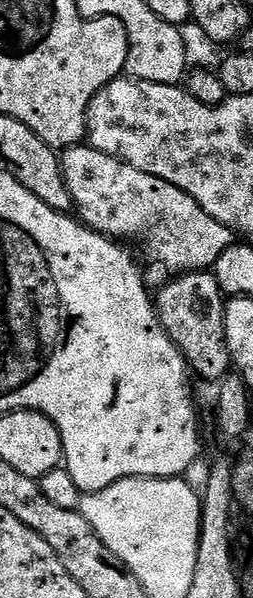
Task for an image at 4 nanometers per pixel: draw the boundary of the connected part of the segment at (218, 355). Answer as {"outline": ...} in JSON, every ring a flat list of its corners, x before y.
{"outline":[[196,270,193,274,182,274,163,283,159,289,160,291,158,291,157,294,155,291,154,294,154,305,156,307,160,323,163,324,164,331,168,333,168,339,171,342,174,342,177,348,179,348,181,354,184,355,184,359,188,362,191,373,193,375,201,374,204,378,212,378,211,380,219,380,223,378,225,374,229,373,230,367,233,365,233,360,232,355,228,353,228,345,224,342,226,340,226,332,224,331,224,308,226,305,226,295,224,291,220,289,215,273]]}

